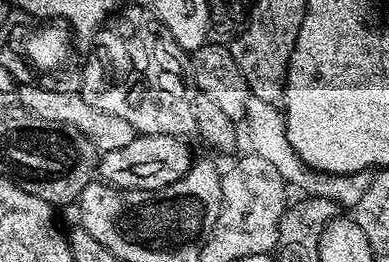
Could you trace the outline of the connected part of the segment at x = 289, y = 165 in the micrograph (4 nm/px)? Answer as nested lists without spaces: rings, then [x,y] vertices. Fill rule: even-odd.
[[[251,96],[249,105],[246,106],[246,124],[249,128],[249,138],[252,146],[250,149],[257,156],[272,163],[290,187],[301,189],[304,195],[327,198],[343,208],[346,208],[346,206],[347,208],[353,208],[361,200],[368,181],[364,173],[352,173],[345,176],[316,172],[300,159],[291,145],[285,144],[287,138],[286,115],[276,103],[271,104],[265,102],[264,99]]]

